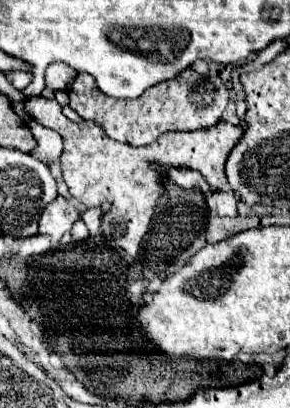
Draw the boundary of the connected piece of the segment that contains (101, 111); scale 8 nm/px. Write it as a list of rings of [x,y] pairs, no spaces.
[[[191,67],[171,81],[153,85],[147,93],[143,93],[143,97],[135,101],[119,101],[105,93],[99,93],[95,79],[89,73],[77,73],[67,95],[69,107],[75,109],[83,119],[97,121],[105,131],[113,133],[113,139],[127,141],[131,145],[149,145],[165,131],[211,127],[221,119],[221,113],[229,103],[229,91],[225,89],[221,77],[203,77],[197,75]]]

